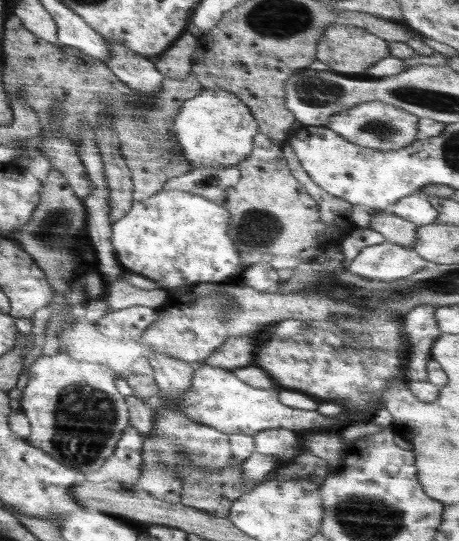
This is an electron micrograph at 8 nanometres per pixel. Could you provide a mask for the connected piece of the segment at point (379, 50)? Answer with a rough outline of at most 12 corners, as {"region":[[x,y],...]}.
{"region":[[334,25],[316,43],[332,72],[359,77],[390,42]]}

